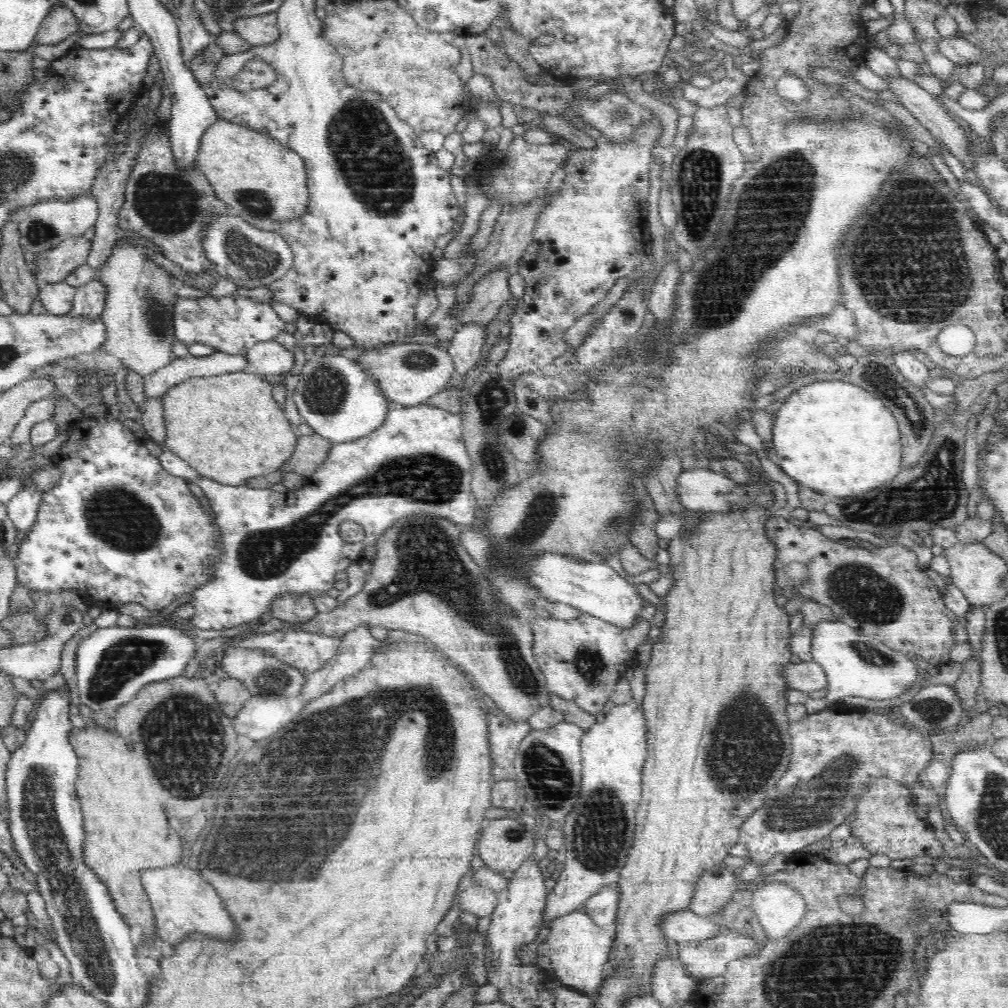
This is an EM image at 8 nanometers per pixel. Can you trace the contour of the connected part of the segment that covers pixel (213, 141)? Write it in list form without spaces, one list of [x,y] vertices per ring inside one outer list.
[[[218,117],[214,124],[210,125],[210,128],[207,128],[206,132],[203,133],[196,166],[200,169],[200,171],[202,171],[202,174],[206,175],[206,178],[210,180],[210,184],[214,189],[216,197],[218,197],[218,199],[220,199],[223,203],[226,203],[230,212],[232,212],[234,215],[237,215],[238,217],[244,217],[244,219],[249,221],[255,221],[256,219],[261,220],[264,217],[267,217],[270,220],[283,220],[297,217],[307,209],[307,174],[303,162],[303,159],[298,153],[294,152],[288,147],[285,147],[277,140],[274,140],[273,137],[267,132],[260,129],[252,129],[249,126],[238,124],[237,122],[230,121],[224,117]]]

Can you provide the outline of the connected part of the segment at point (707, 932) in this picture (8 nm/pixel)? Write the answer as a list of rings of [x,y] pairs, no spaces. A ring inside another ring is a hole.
[[[679,911],[663,917],[660,927],[664,936],[677,942],[702,942],[727,928],[718,920],[710,917],[700,917],[691,911]]]

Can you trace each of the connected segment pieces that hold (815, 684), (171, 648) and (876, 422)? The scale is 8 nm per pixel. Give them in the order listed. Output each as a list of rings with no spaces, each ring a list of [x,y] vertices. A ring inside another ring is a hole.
[[[799,662],[784,665],[782,674],[786,677],[789,688],[800,692],[813,693],[828,687],[828,679],[824,669],[816,662]]]
[[[170,626],[93,628],[77,651],[75,674],[80,704],[86,704],[86,711],[116,710],[150,683],[184,675],[199,645],[188,633]]]
[[[824,380],[794,391],[774,418],[773,445],[779,467],[801,486],[831,498],[850,497],[871,492],[901,470],[901,433],[889,408],[872,393],[850,382]]]

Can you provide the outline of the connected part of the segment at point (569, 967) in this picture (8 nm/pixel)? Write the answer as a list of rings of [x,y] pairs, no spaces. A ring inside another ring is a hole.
[[[570,912],[565,916],[554,919],[550,924],[548,953],[556,978],[563,986],[578,992],[596,992],[600,984],[604,984],[606,965],[613,953],[614,935],[612,929],[597,925],[582,912]]]

